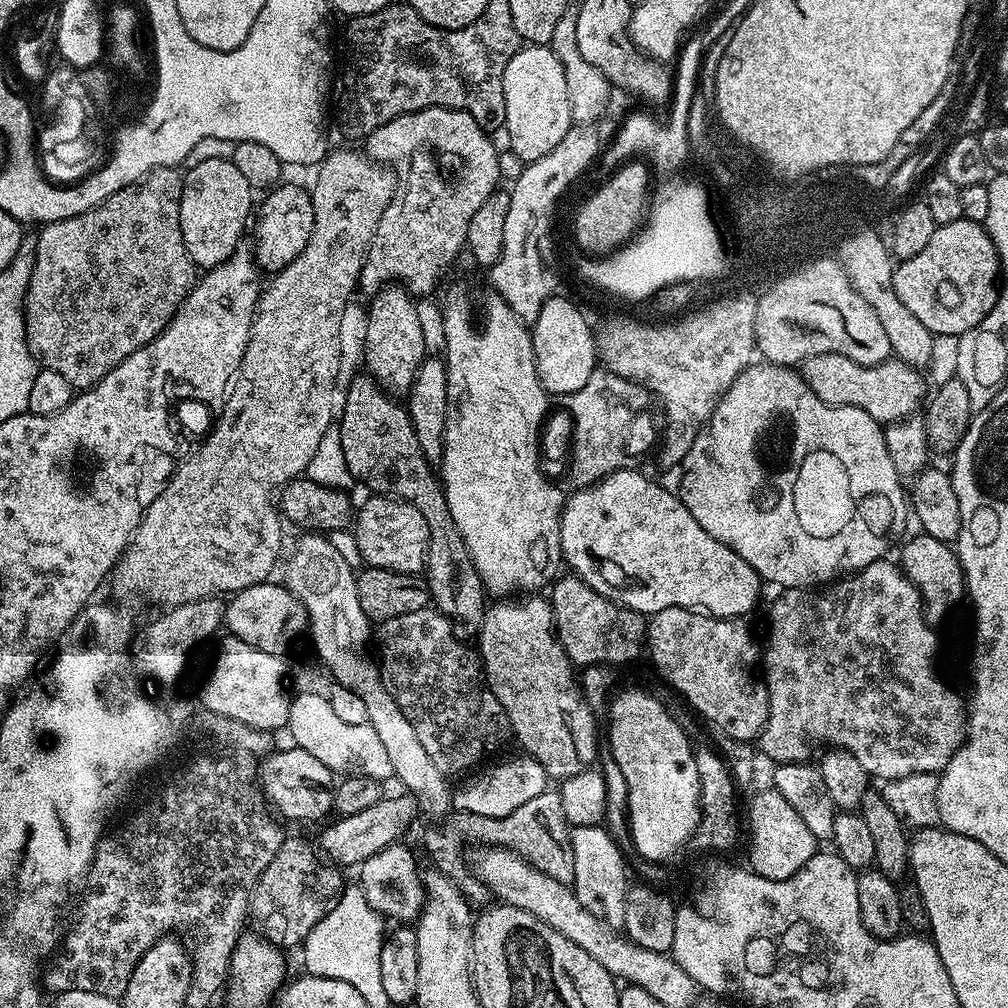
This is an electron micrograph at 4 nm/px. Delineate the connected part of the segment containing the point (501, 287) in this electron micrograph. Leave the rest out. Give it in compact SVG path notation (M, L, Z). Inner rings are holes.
M592 126L572 127L566 138L550 150L550 154L542 154L542 158L525 163L522 178L511 181L508 192L510 211L506 214L506 231L502 233L502 254L498 262L491 265L491 287L529 326L536 321L545 302L557 291L556 260L552 257L554 248L549 246L548 235L545 235L553 197L596 152L594 132Z

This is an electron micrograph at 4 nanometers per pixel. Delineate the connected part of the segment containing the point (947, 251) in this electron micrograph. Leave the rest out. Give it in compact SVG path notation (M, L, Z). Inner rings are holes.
M958 219L949 224L941 224L926 242L926 247L914 258L901 260L895 265L893 286L898 298L935 335L954 335L959 337L966 330L978 326L996 301L1000 279L1000 259L984 224L975 224L966 219Z

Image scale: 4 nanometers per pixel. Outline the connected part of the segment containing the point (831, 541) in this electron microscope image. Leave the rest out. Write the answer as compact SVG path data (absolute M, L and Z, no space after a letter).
M756 362L745 368L744 373L724 391L720 401L716 403L716 409L712 411L712 417L701 428L698 438L694 438L694 446L690 446L682 465L683 472L678 495L686 510L694 514L698 526L702 526L702 530L706 530L710 538L718 538L718 542L730 546L730 550L734 550L738 558L746 558L746 562L750 562L750 566L754 566L754 570L760 575L761 581L768 583L769 580L772 584L780 584L781 589L827 586L849 574L861 572L875 560L883 560L889 555L892 543L905 535L904 523L910 520L906 488L894 470L894 462L890 462L890 450L886 450L882 425L870 418L866 410L841 404L824 404L822 398L818 398L818 394L814 394L814 390L806 386L795 367L783 364Z

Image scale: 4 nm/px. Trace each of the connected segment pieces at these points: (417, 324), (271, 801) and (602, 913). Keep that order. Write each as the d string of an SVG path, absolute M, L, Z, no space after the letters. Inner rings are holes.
M404 286L381 288L371 297L368 321L364 324L364 364L371 376L389 394L407 393L418 366L426 359L424 324L420 321L417 301Z
M287 746L279 752L273 750L260 762L258 783L265 801L285 821L288 820L320 820L323 821L327 812L333 811L332 793L334 791L334 773L314 754L306 754L306 750L295 746Z
M598 824L571 829L568 841L574 854L574 878L570 887L583 908L619 929L624 923L624 856L606 829Z

